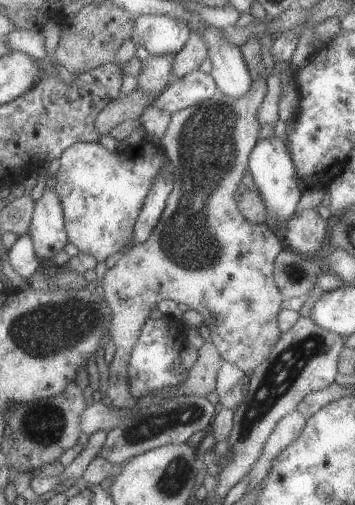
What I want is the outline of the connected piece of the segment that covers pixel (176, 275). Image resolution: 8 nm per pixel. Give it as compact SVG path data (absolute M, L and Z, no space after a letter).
M257 78L242 95L237 97L237 102L227 102L227 95L217 90L214 92L213 96L209 97L207 100L202 100L195 104L193 109L187 107L170 114L167 130L160 138L159 144L163 149L165 156L168 158L168 164L172 174L172 189L167 195L163 213L159 216L159 220L157 221L155 228L151 231L149 238L141 244L131 245L126 250L122 251L122 254L116 263L105 271L100 284L104 292L104 299L108 302L111 311L108 336L109 340L113 342L115 346L112 361L108 366L108 389L106 391L109 400L112 402L111 407L114 410L116 410L116 408L132 407L132 404L137 400L137 398L133 398L128 392L128 358L135 346L143 323L149 318L149 312L151 312L153 308L157 308L156 304L160 300L173 300L173 302L186 304L189 309L197 311L203 318L203 324L209 329L210 341L217 349L222 360L234 364L243 372L246 370L253 370L259 363L262 363L267 358L269 352L271 352L275 341L280 337L281 332L278 329L276 314L280 311L279 304L281 304L283 298L275 286L272 268L274 265L274 258L283 247L279 244L277 238L267 225L254 225L248 220L245 220L240 213L235 198L233 198L233 192L237 190L237 184L242 182L245 170L248 170L247 163L249 153L259 140L257 134L259 134L260 124L257 113L265 93L266 80Z

